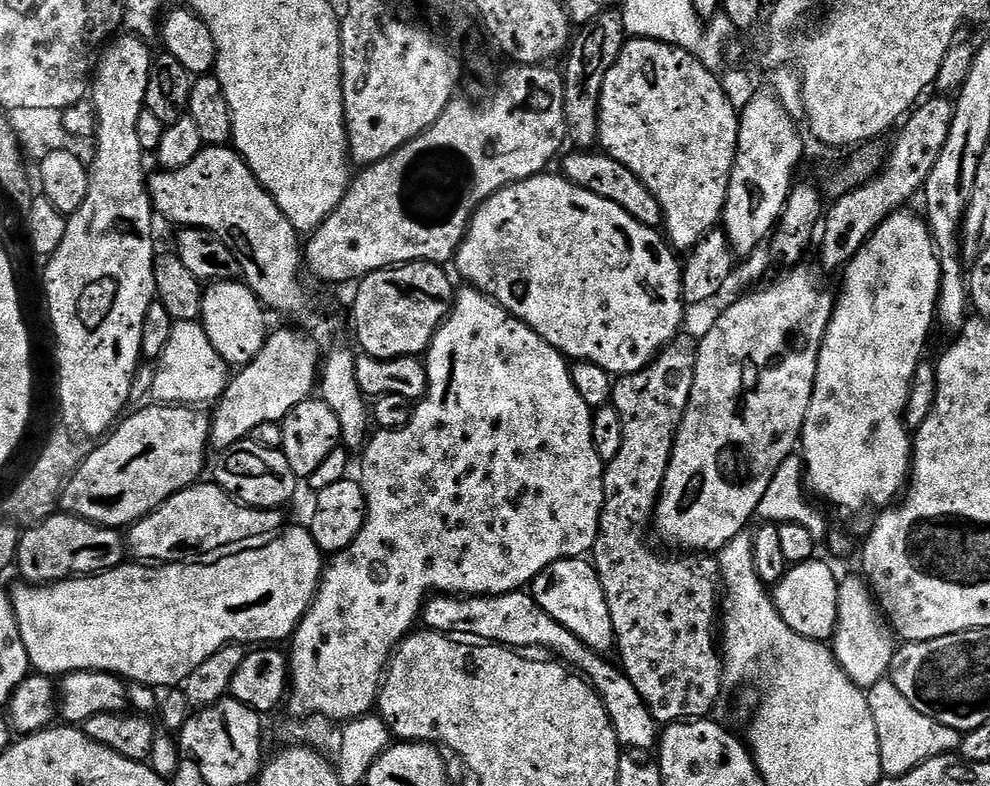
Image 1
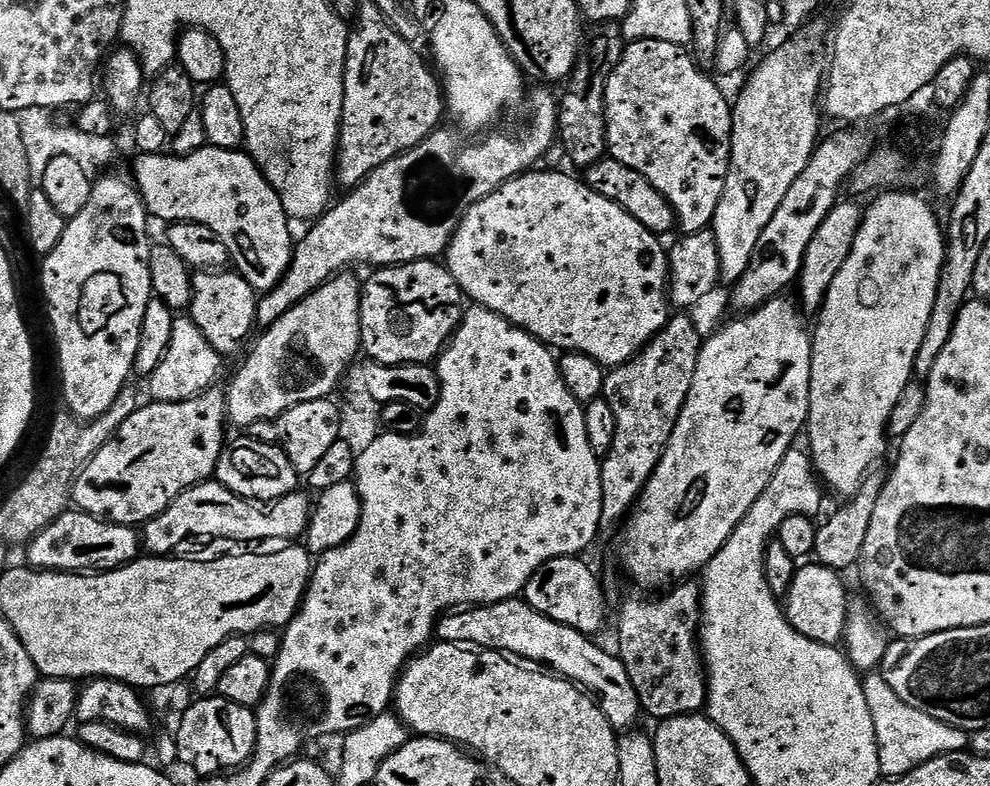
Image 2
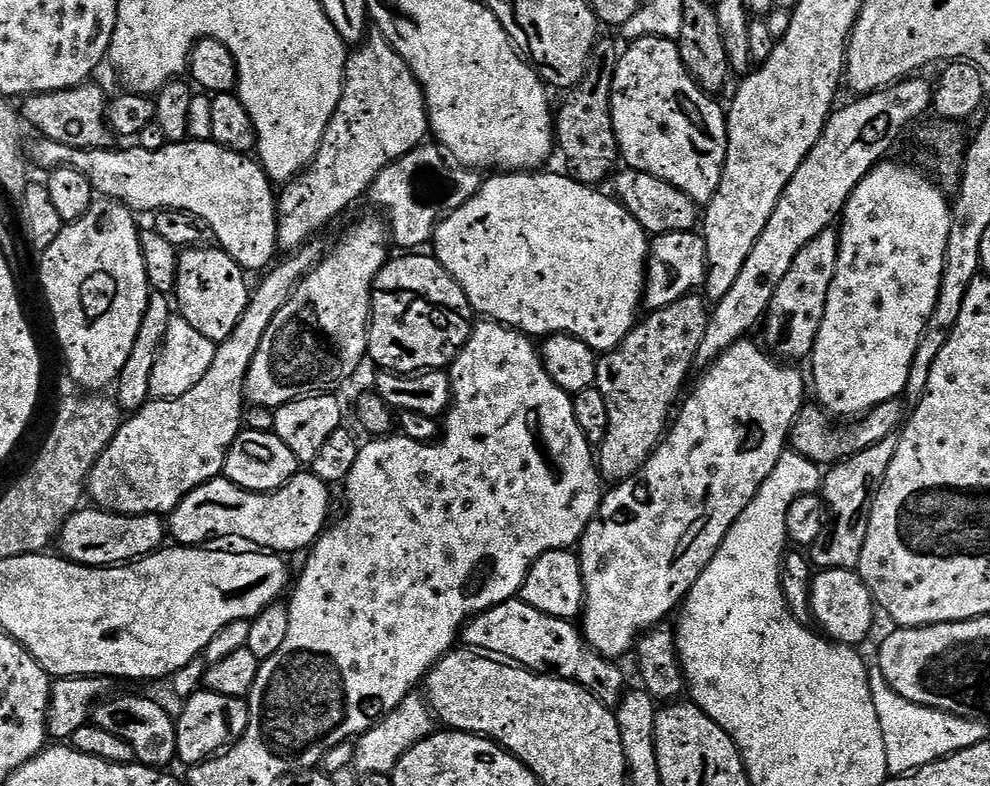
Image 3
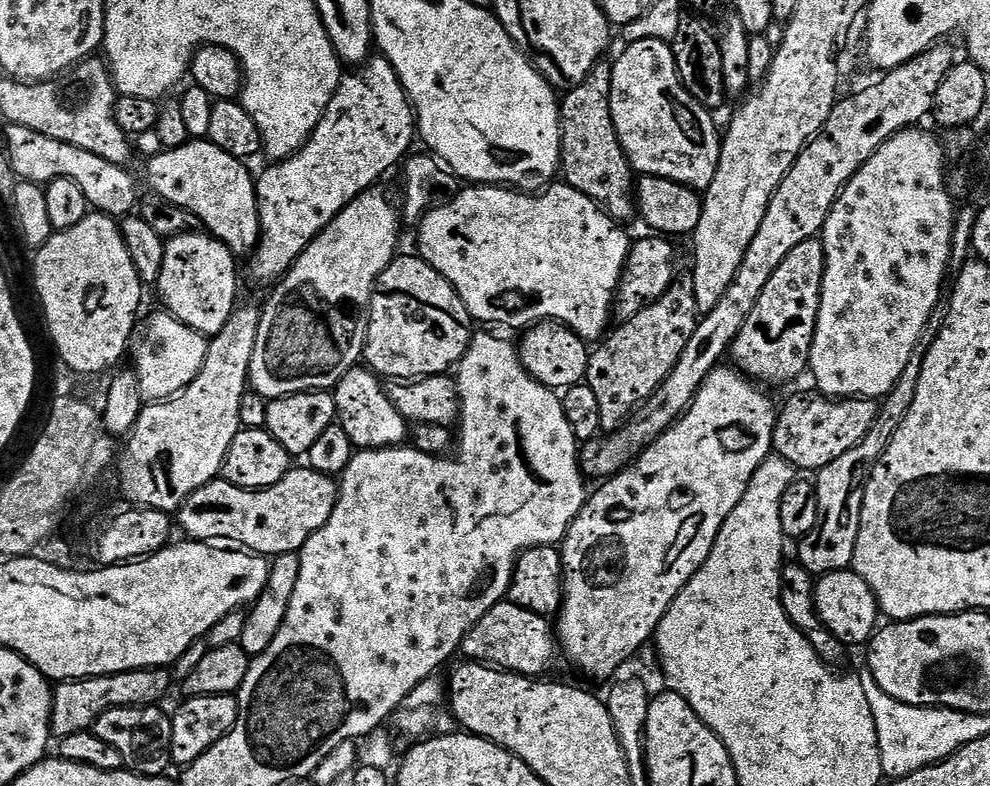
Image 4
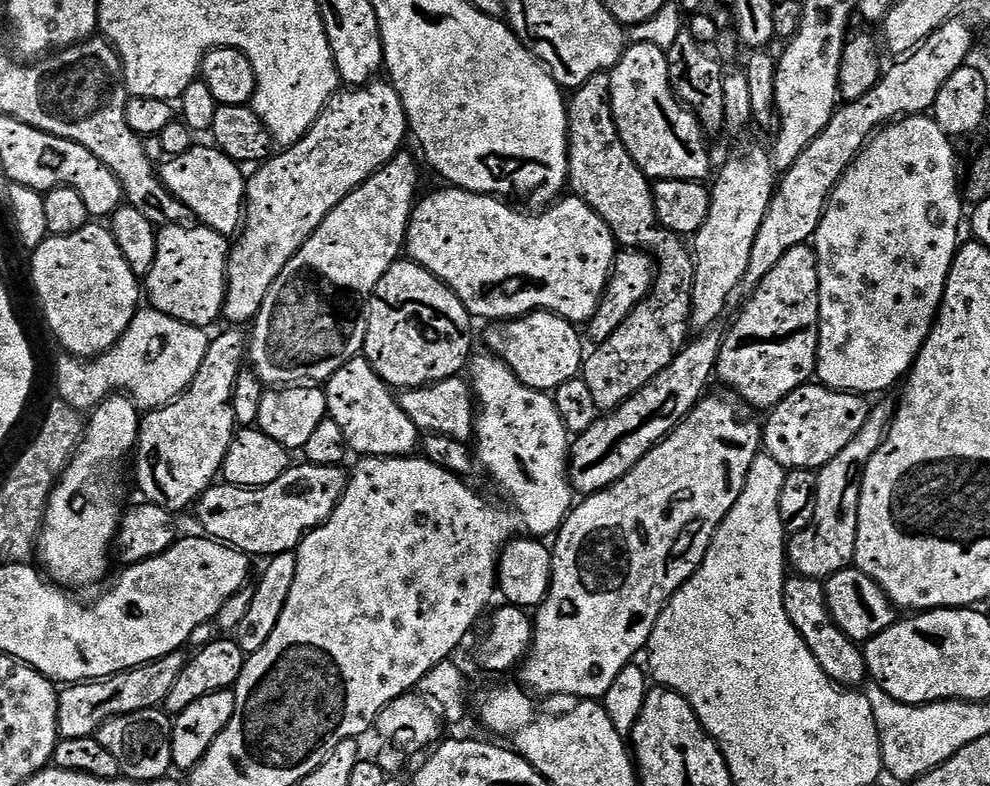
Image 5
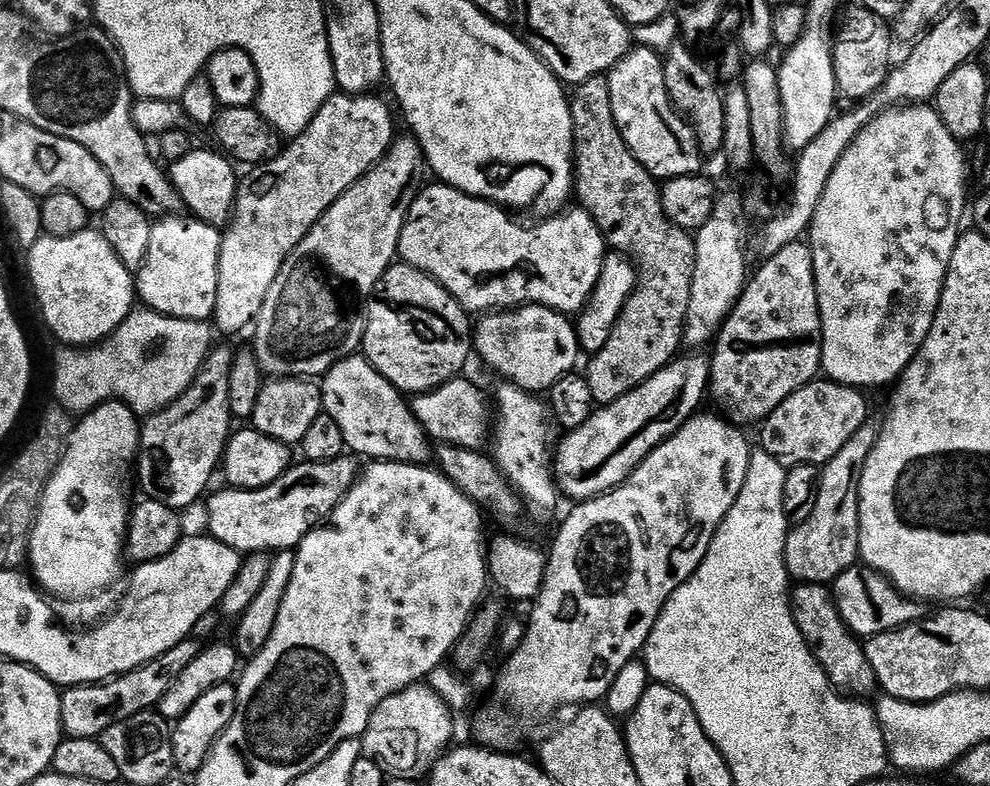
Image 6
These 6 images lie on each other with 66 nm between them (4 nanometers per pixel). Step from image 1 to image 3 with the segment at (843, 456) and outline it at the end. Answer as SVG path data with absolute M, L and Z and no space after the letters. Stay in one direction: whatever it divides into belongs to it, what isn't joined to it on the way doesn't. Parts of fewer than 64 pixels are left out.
M888 163L875 164L862 182L858 182L839 217L838 266L834 270L834 282L830 282L826 314L816 345L812 347L810 380L816 383L819 407L836 418L859 417L879 404L904 396L914 350L918 350L934 302L938 302L952 221L949 197L911 163Z

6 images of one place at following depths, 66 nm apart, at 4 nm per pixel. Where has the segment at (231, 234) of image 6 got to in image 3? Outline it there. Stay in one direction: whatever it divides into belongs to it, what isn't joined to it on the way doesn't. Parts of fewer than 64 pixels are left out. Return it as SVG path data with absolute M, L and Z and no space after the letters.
M369 35L348 57L342 98L326 126L318 154L302 175L287 181L284 193L279 193L279 251L291 254L304 247L315 232L342 215L363 192L365 195L388 164L421 147L429 132L428 103L418 78L386 37Z

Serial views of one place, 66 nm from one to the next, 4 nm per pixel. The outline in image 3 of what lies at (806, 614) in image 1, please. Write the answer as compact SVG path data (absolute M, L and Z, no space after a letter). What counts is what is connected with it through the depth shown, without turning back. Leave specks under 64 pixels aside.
M825 568L817 571L810 581L810 616L824 629L829 641L849 646L860 646L872 628L874 601L868 593L859 571L850 568Z

